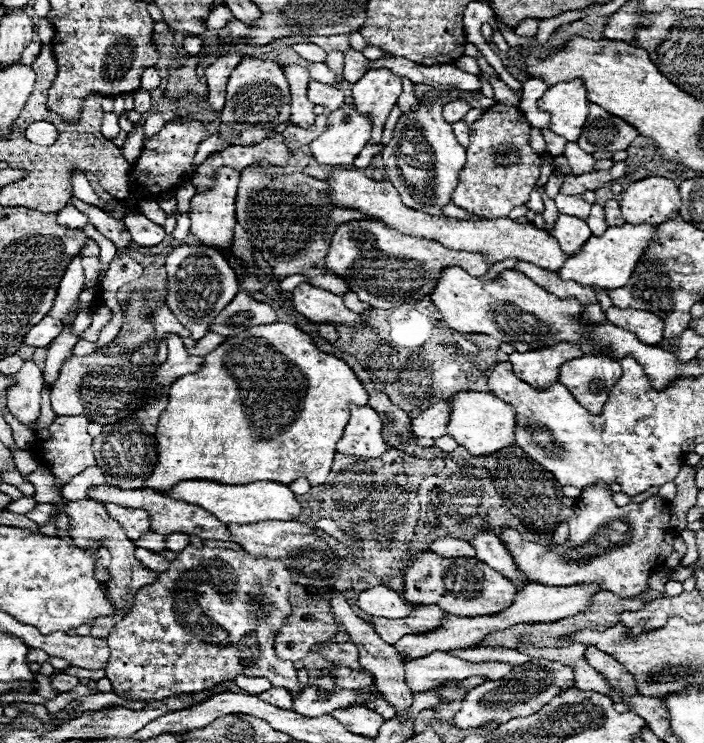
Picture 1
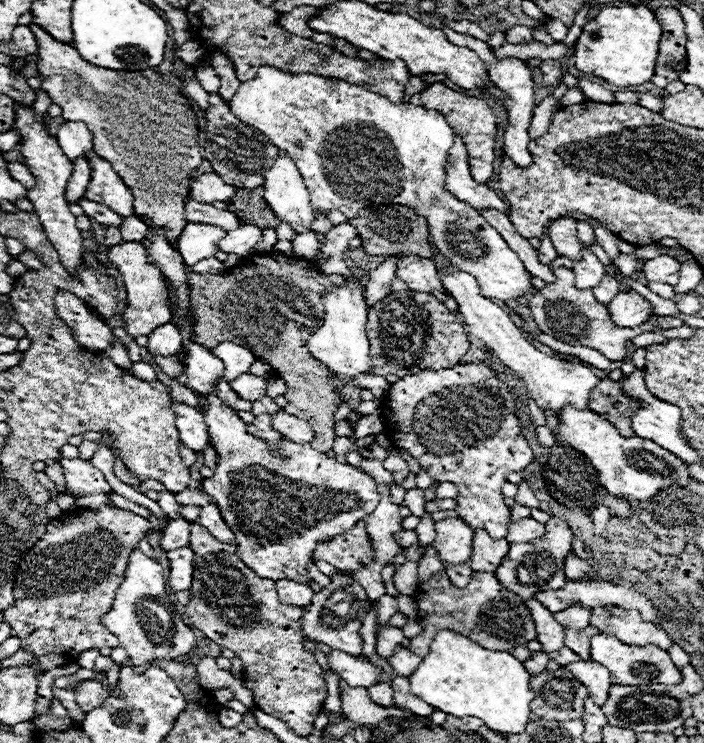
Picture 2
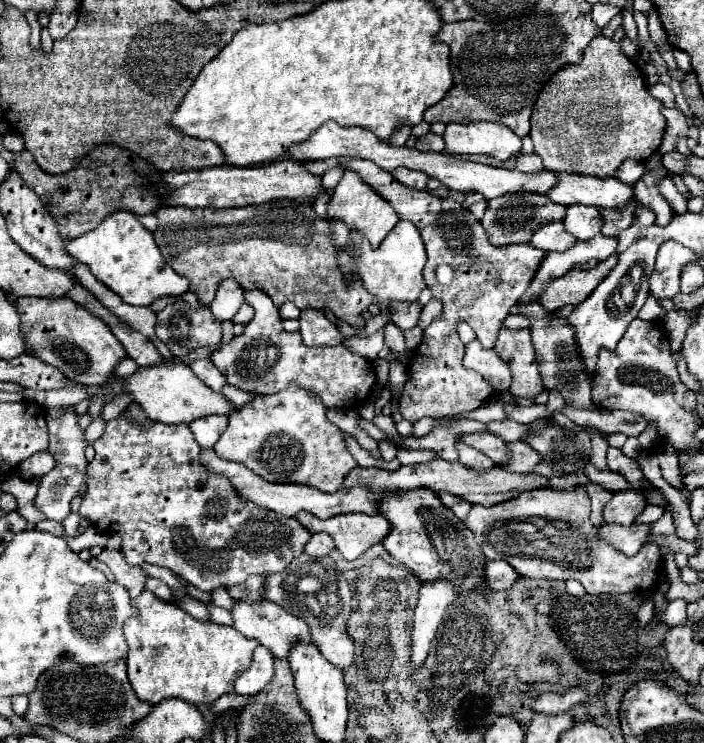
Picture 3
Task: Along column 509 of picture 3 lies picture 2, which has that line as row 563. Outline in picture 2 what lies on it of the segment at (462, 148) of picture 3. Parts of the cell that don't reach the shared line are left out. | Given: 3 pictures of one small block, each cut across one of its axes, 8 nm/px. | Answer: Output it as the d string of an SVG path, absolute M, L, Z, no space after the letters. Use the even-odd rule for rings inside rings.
M140 548L132 550L124 582L114 596L110 612L102 616L102 624L118 636L120 646L126 648L134 666L142 666L154 658L174 660L188 654L196 642L194 632L182 622L166 592L162 566L154 558L148 558Z

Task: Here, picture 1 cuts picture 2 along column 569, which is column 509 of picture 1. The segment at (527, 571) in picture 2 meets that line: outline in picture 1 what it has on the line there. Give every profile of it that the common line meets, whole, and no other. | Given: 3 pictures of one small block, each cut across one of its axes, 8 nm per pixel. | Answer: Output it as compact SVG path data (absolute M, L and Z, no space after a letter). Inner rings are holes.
M596 482L594 486L586 486L576 500L566 544L552 544L548 550L542 544L526 540L518 530L508 526L500 530L500 540L528 582L588 584L590 580L598 580L602 590L632 598L648 588L648 576L674 552L674 526L670 524L668 502L658 494L640 504L616 506L606 484Z

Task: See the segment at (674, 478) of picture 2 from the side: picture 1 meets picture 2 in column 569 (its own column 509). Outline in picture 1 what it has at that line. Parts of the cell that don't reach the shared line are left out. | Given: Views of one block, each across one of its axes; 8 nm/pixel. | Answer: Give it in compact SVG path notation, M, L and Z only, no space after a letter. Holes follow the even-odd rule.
M476 390L456 392L454 396L448 398L448 408L450 408L450 424L446 426L446 432L472 456L488 456L502 448L508 448L514 442L516 412L514 408L510 408L510 404L502 402L490 392Z

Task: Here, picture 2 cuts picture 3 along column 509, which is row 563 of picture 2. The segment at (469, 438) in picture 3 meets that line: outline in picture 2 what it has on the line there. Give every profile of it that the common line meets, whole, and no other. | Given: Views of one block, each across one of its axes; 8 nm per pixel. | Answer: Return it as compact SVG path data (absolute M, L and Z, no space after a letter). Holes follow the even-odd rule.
M452 518L436 524L436 540L430 546L436 548L442 562L462 564L470 558L472 538L474 530L464 520Z

